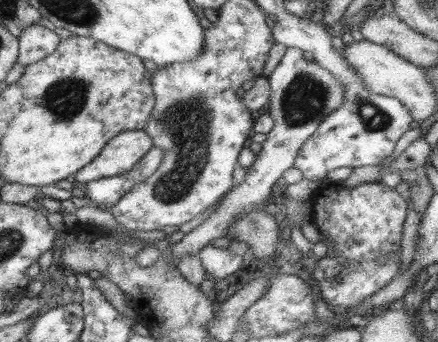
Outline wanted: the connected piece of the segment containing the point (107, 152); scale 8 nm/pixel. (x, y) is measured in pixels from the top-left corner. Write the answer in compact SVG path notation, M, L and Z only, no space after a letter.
M128 130L116 134L90 164L76 172L72 180L87 183L130 171L151 148L152 138L143 130Z

